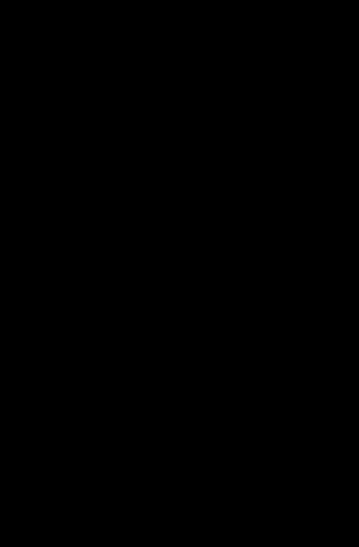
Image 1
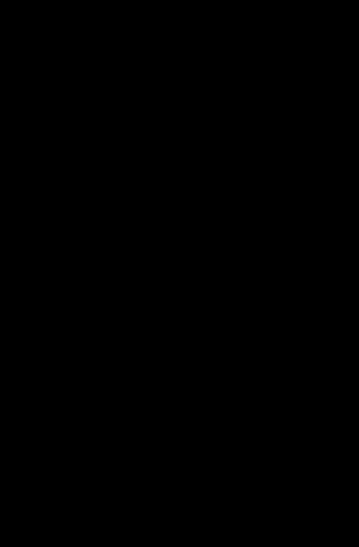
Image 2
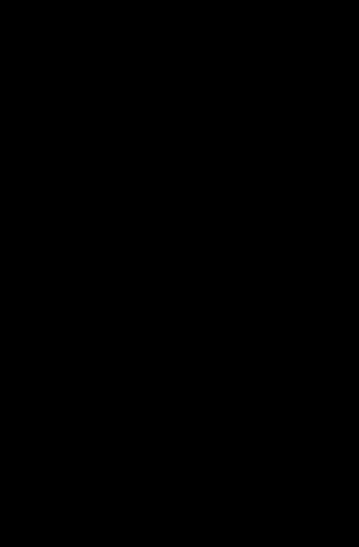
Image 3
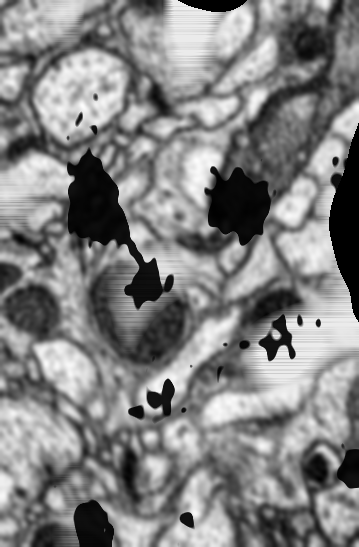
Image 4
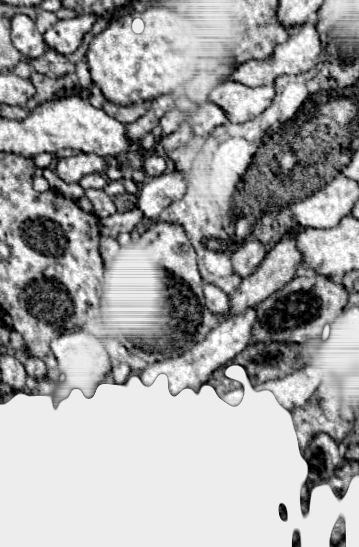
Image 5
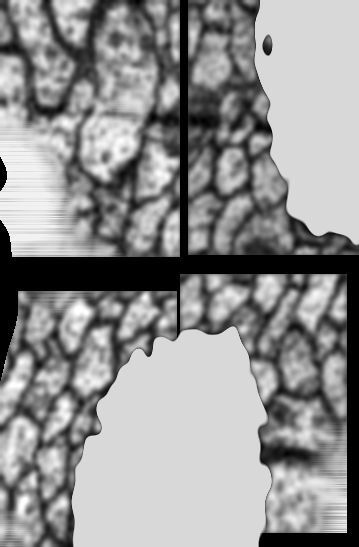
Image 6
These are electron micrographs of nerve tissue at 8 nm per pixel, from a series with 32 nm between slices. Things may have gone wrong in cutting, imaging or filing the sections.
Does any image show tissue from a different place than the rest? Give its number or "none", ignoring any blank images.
6

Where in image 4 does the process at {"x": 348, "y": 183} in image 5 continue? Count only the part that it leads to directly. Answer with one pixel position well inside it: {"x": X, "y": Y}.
{"x": 291, "y": 208}

